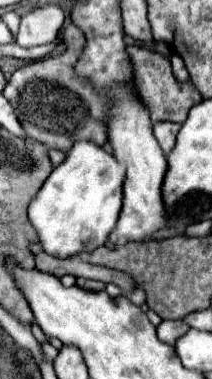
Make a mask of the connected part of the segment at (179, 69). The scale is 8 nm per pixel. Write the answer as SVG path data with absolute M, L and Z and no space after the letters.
M172 53L170 61L172 61L172 69L174 69L174 75L176 75L178 79L188 79L188 77L190 77L190 75L188 75L188 71L186 71L186 65L184 65L182 57L178 57L178 53Z

